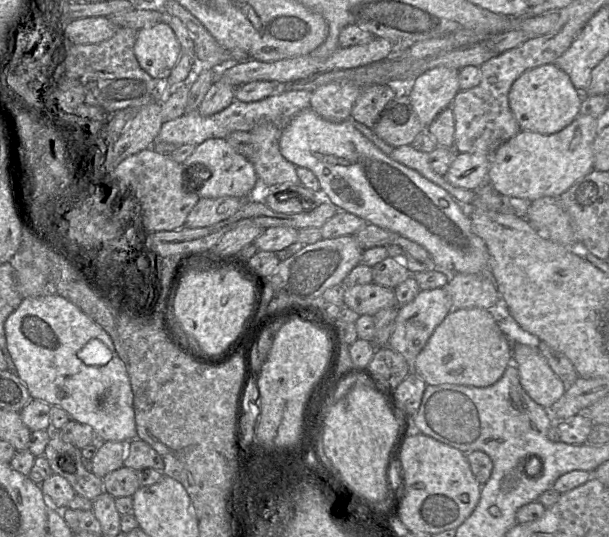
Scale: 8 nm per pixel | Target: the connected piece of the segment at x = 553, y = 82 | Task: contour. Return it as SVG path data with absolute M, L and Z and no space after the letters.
M546 64L525 71L511 86L508 100L510 109L522 131L551 135L570 125L580 114L583 94L572 84L570 77L555 64Z

